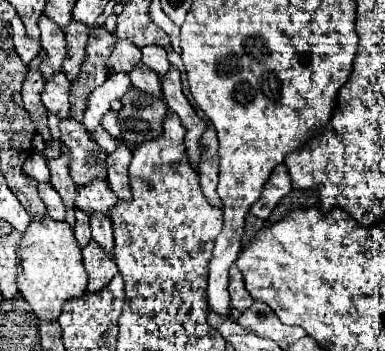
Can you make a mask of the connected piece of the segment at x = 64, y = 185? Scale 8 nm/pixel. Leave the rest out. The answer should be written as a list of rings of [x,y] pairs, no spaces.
[[[63,151],[63,155],[59,155],[57,159],[49,159],[47,167],[51,171],[51,179],[49,183],[55,187],[55,191],[61,195],[63,201],[75,201],[75,183],[69,177],[69,167],[67,167],[67,159],[69,153]]]

